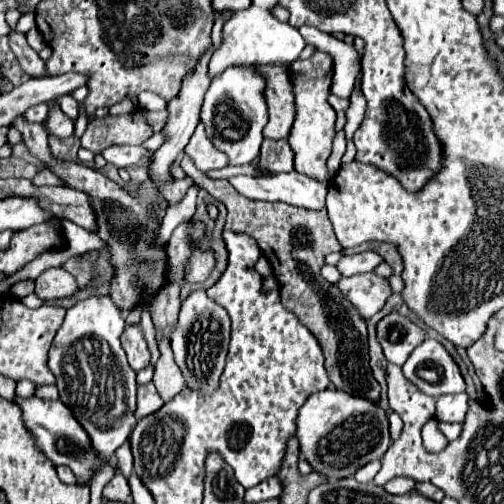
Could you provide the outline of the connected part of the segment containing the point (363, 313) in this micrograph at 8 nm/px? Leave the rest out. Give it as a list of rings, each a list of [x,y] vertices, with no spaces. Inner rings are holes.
[[[375,272],[341,278],[335,286],[339,288],[341,296],[347,302],[351,302],[351,306],[365,320],[369,320],[373,314],[377,314],[383,308],[383,304],[387,302],[387,298],[391,296],[391,286],[389,286],[387,278],[381,278]]]

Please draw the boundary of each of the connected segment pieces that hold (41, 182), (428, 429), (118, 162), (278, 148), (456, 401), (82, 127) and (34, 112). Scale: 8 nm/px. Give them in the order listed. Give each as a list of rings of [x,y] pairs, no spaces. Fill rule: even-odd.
[[[43,168],[41,172],[35,174],[33,182],[35,182],[35,186],[57,186],[57,184],[59,184],[59,178],[53,176],[47,168]]]
[[[431,418],[422,428],[421,431],[423,445],[429,452],[439,452],[447,446],[447,438],[443,432],[437,428],[437,420]]]
[[[109,146],[105,152],[101,152],[103,158],[109,164],[115,164],[117,168],[127,168],[139,164],[143,158],[151,158],[151,152],[143,146]]]
[[[263,140],[261,154],[259,154],[259,166],[279,174],[279,172],[291,172],[293,170],[293,150],[287,140]]]
[[[461,392],[461,394],[443,394],[439,396],[435,406],[437,406],[437,412],[435,416],[443,422],[463,422],[465,414],[467,414],[467,394]]]
[[[80,105],[79,107],[79,116],[77,120],[75,120],[75,128],[74,128],[74,137],[80,139],[83,133],[85,132],[88,124],[87,113],[85,112],[85,107]]]
[[[37,104],[37,106],[31,106],[31,108],[23,114],[23,118],[33,124],[33,122],[43,122],[43,120],[45,120],[45,114],[47,114],[47,104]]]

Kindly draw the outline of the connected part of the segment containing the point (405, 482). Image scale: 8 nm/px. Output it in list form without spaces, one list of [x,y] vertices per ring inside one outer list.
[[[395,478],[395,480],[389,480],[383,488],[385,488],[387,492],[391,492],[391,494],[405,494],[405,492],[413,490],[415,484],[417,484],[417,482],[411,480],[411,478]]]

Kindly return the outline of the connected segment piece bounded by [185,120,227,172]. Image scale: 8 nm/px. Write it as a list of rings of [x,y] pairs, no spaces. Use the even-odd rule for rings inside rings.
[[[199,120],[199,124],[197,124],[197,130],[195,130],[195,134],[191,136],[189,144],[185,146],[185,154],[193,160],[193,164],[195,164],[201,172],[227,166],[225,154],[221,154],[215,146],[211,146],[211,142],[209,142],[209,138],[207,138],[207,134],[205,134],[205,126],[203,126],[201,120]]]

